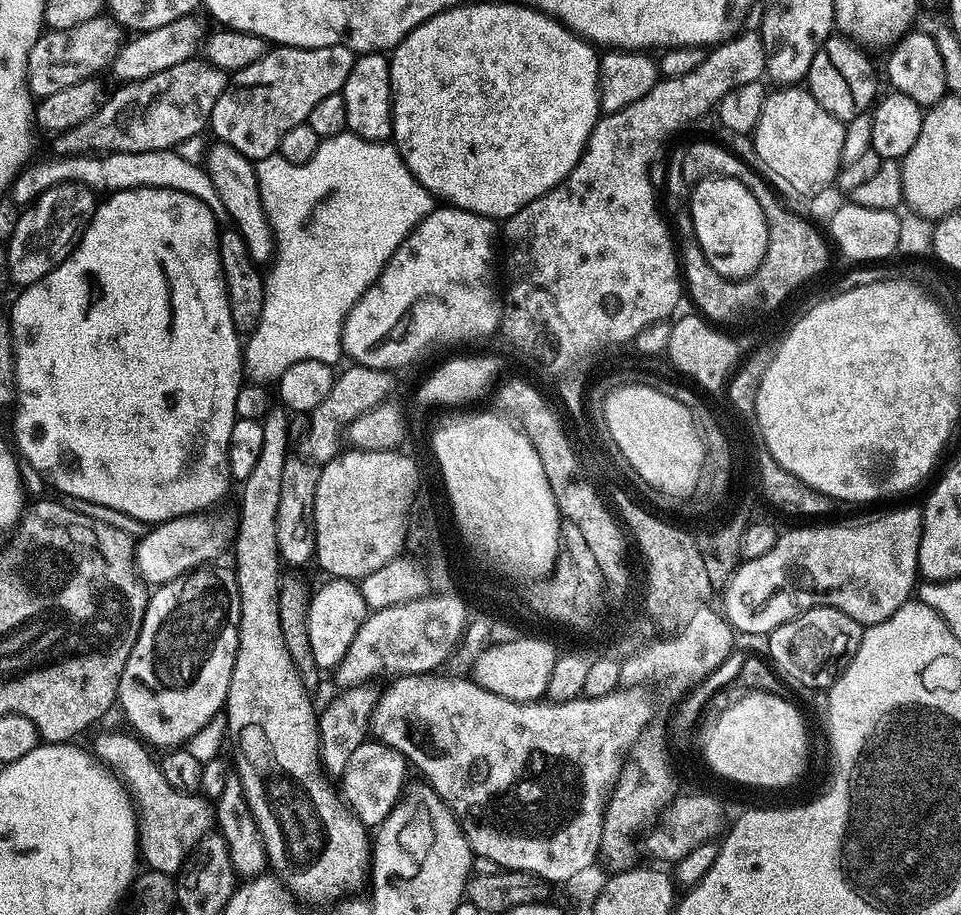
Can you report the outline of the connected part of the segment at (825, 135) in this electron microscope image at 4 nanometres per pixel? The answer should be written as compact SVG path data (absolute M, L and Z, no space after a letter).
M780 86L772 91L765 95L762 114L756 123L756 156L798 195L812 196L840 175L845 121L822 110L807 87Z

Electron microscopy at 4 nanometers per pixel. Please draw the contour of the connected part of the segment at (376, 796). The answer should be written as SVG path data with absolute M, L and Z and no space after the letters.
M365 742L358 746L358 750L351 755L350 762L346 763L345 772L338 780L338 792L349 811L357 816L365 826L378 826L392 813L392 808L400 801L406 788L404 779L407 778L408 772L410 773L410 765L398 750L394 750L388 744Z

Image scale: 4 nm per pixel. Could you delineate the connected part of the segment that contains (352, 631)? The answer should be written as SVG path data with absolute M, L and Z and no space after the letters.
M335 578L325 581L317 592L311 593L308 602L308 633L314 662L318 662L322 670L335 670L350 650L351 644L359 634L359 627L369 616L370 609L362 598L359 583Z

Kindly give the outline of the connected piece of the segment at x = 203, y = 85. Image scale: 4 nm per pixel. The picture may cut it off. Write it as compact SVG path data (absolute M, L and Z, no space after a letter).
M193 58L186 62L178 62L178 66L170 66L170 70L162 70L150 78L133 83L127 89L126 96L134 102L127 110L126 117L138 116L141 125L154 124L154 136L159 149L180 146L191 136L209 127L214 110L214 102L228 88L230 76L223 68L215 68L203 58Z

